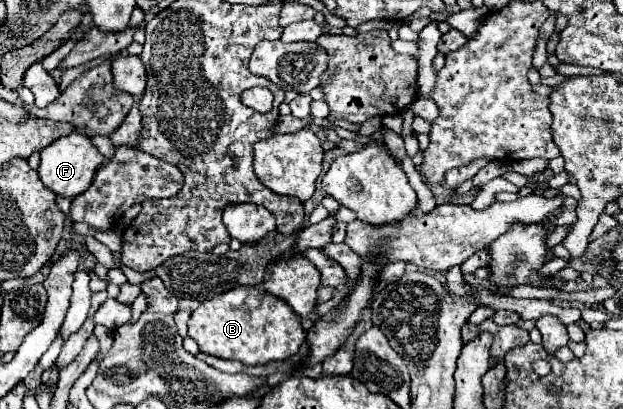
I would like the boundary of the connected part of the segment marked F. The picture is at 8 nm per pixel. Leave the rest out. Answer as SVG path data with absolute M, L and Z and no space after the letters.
M77 131L57 139L53 145L45 147L39 155L41 155L41 163L39 163L37 173L43 181L43 185L49 187L59 197L75 197L75 195L83 193L91 185L95 169L105 161L105 157L93 147L91 139Z

